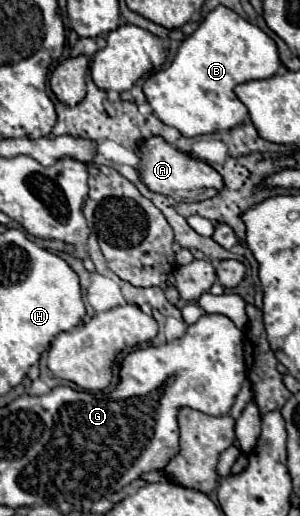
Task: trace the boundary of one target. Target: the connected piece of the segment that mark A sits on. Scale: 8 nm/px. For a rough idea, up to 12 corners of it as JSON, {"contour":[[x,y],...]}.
{"contour":[[162,136],[140,140],[146,188],[202,202],[224,186],[208,162]]}

